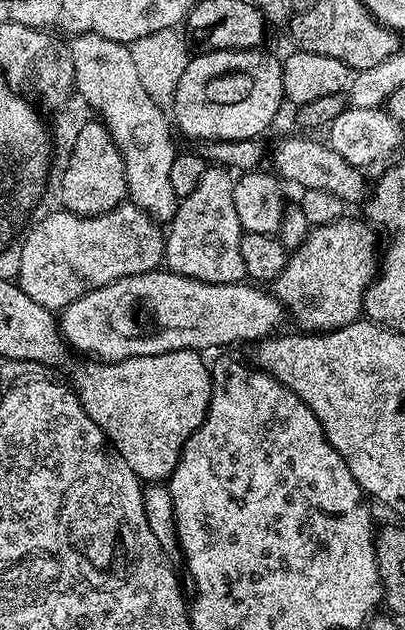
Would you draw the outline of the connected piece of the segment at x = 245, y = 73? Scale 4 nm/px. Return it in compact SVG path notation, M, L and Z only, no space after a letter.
M265 49L256 50L211 50L209 52L199 53L197 56L191 57L184 74L180 78L179 86L176 88L174 101L172 103L172 122L175 127L178 126L190 138L198 138L199 143L203 142L219 142L220 140L248 140L249 138L258 138L269 128L274 122L274 117L278 114L278 109L284 106L282 96L282 63L276 57L265 54Z

